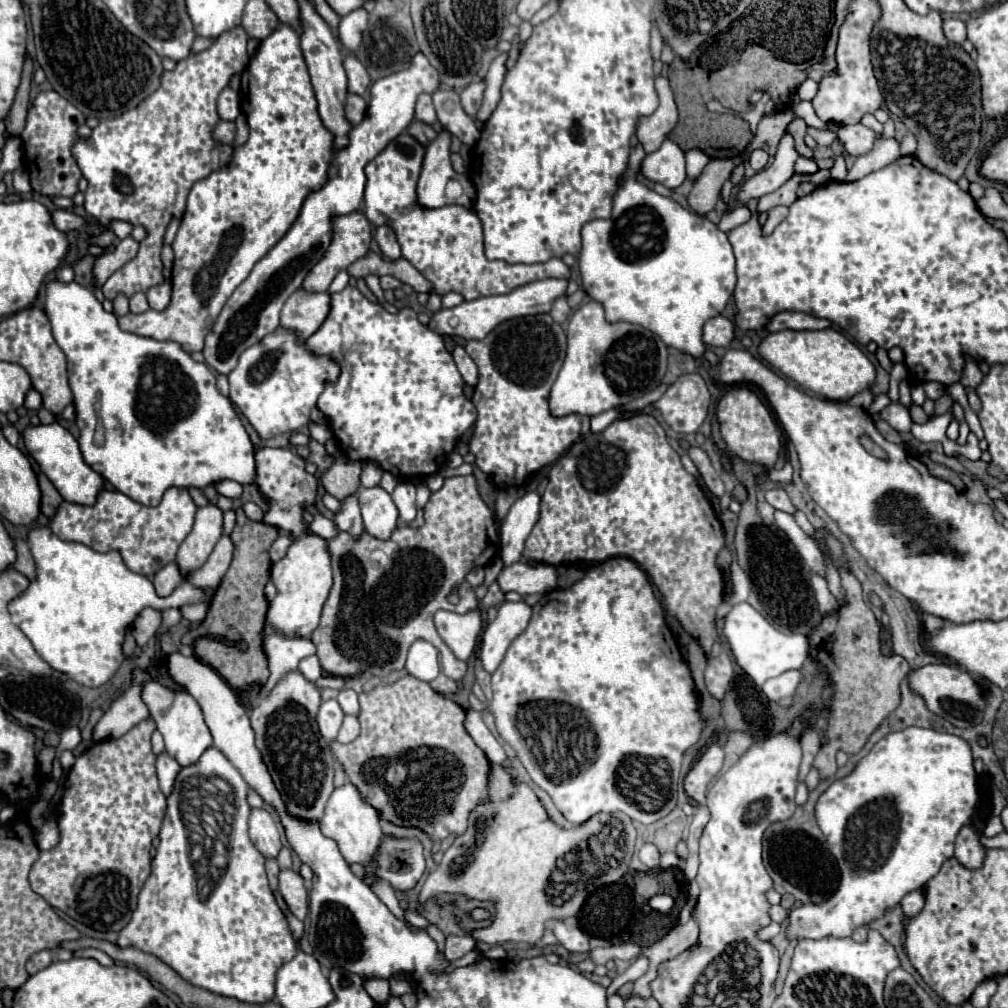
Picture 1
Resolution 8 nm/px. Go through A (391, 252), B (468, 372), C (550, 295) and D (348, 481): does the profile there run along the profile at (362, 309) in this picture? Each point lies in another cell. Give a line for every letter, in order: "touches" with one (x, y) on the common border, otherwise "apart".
A: apart
B: touches (457, 367)
C: touches (434, 330)
D: touches (349, 457)

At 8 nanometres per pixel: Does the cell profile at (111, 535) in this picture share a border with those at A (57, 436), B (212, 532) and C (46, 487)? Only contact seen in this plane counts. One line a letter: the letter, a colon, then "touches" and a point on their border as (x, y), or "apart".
A: touches (81, 503)
B: touches (187, 535)
C: touches (56, 509)

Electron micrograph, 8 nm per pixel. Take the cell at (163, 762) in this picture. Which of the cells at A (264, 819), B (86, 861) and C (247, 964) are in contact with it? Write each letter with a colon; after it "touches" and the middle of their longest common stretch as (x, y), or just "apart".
A: apart
B: touches (157, 778)
C: touches (174, 782)

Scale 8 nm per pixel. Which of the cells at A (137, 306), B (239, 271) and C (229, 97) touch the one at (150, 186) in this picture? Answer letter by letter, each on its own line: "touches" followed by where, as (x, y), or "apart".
A: touches (136, 292)
B: touches (201, 179)
C: touches (217, 101)

